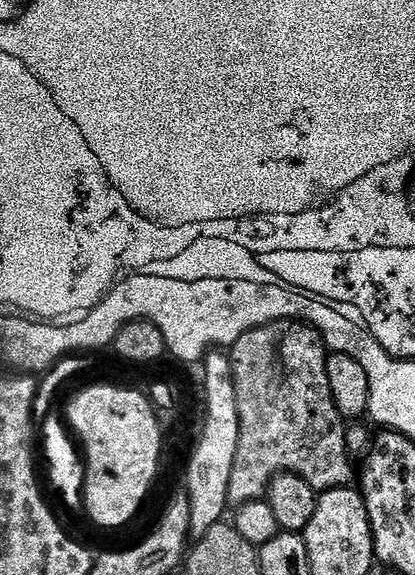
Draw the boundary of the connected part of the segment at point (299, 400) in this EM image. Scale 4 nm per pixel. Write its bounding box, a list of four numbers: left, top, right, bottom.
[229,322,352,506]

